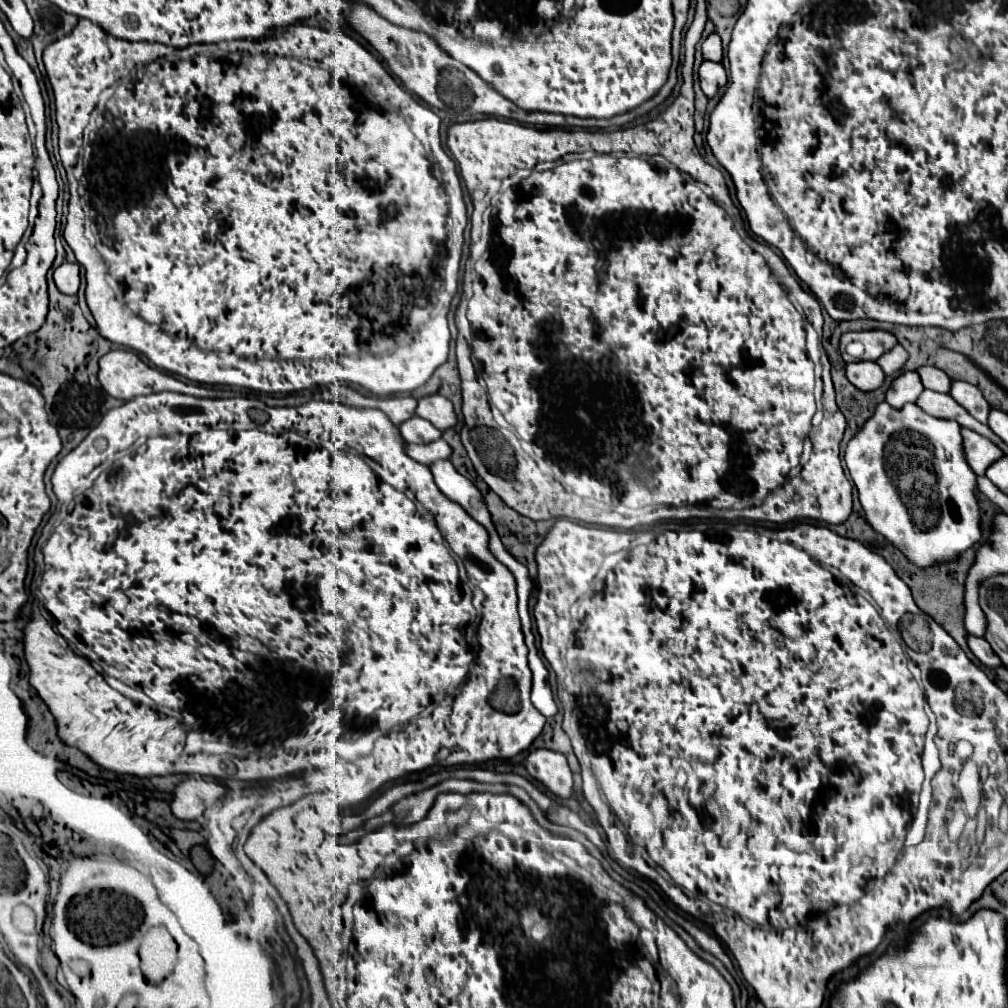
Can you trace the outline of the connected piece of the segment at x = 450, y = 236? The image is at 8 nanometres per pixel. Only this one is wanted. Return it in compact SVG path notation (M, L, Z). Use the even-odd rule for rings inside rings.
M78 20L66 38L46 46L44 66L56 96L56 122L60 128L58 144L70 180L70 212L64 240L72 248L78 264L86 268L86 304L104 338L134 348L154 366L180 374L192 382L228 384L274 395L288 395L312 386L328 386L334 380L360 384L376 396L412 392L446 362L450 346L446 314L458 288L464 244L462 234L466 228L460 178L452 158L442 147L438 132L440 118L410 92L400 88L384 66L344 31L330 32L316 26L296 24L286 28L284 34L278 32L262 42L232 40L194 44L178 50L150 42L122 42L98 30L94 22ZM82 146L88 146L90 150L90 166L88 170L82 170L82 174L86 174L86 196L82 196L82 182L72 176L76 162L82 164ZM94 234L106 234L108 244L104 246L112 252L108 260L92 244Z

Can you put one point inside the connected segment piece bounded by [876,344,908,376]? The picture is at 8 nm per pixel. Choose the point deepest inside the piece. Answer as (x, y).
(893, 360)

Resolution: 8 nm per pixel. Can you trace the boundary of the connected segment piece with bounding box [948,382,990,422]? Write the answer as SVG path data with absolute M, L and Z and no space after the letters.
M952 382L952 388L950 388L948 394L950 394L966 412L970 412L972 418L976 418L978 422L986 422L990 404L988 404L986 398L982 396L982 392L976 390L976 386L966 384L966 382Z

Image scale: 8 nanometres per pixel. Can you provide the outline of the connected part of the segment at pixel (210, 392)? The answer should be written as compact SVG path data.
M112 350L108 354L104 354L100 358L100 372L98 372L98 380L102 384L102 388L120 400L132 400L134 396L140 394L152 394L152 392L162 392L162 390L170 390L170 392L180 392L180 394L190 394L190 396L198 396L198 398L228 398L230 392L228 390L216 390L216 388L206 388L206 386L196 386L196 384L184 384L156 368L150 368L146 362L140 360L138 354L130 352L130 350Z

